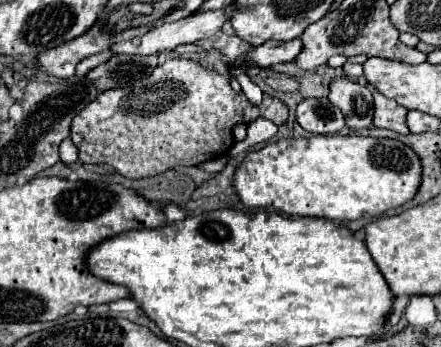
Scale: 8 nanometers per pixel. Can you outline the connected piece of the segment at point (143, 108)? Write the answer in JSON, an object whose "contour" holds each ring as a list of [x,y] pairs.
{"contour":[[[186,58],[166,60],[162,66],[156,66],[148,78],[142,78],[134,86],[114,88],[98,94],[72,122],[72,142],[80,150],[80,160],[90,164],[110,164],[126,178],[146,178],[162,174],[172,166],[196,166],[200,162],[218,158],[226,154],[232,146],[232,126],[252,122],[258,116],[274,122],[276,126],[284,124],[288,118],[288,108],[278,98],[264,96],[262,106],[254,106],[246,100],[242,92],[234,92],[228,78],[212,70],[202,68],[200,64]]]}

